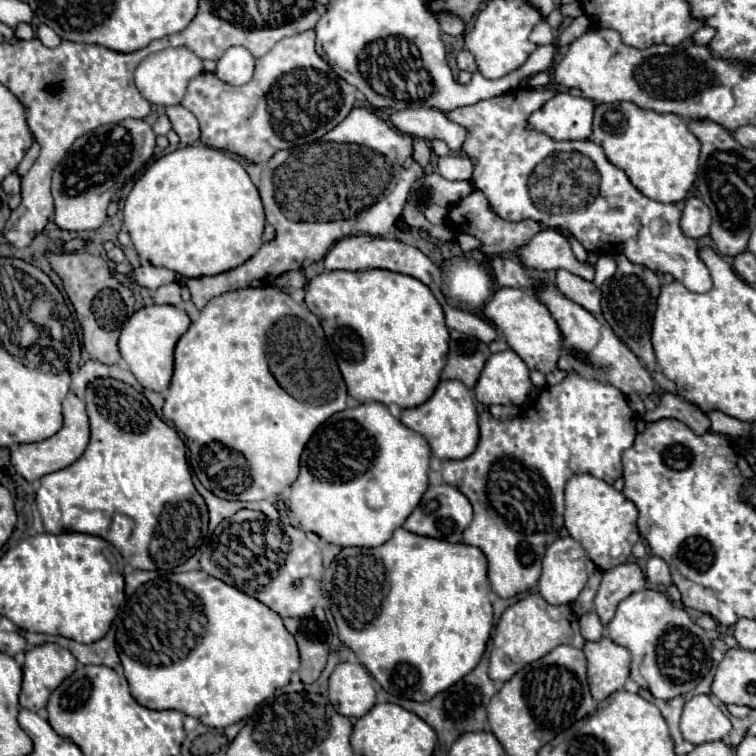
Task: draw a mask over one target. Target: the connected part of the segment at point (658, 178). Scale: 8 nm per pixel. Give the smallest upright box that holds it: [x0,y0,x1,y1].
[590,102,700,202]

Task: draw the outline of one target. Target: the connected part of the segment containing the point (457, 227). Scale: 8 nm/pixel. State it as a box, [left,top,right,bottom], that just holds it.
[446,190,542,256]

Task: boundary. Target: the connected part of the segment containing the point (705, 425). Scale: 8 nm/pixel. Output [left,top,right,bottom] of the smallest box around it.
[642,394,710,434]

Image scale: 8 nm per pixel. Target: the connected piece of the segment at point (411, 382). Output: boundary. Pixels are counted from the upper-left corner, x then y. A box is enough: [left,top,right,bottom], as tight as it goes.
[306,270,450,410]

